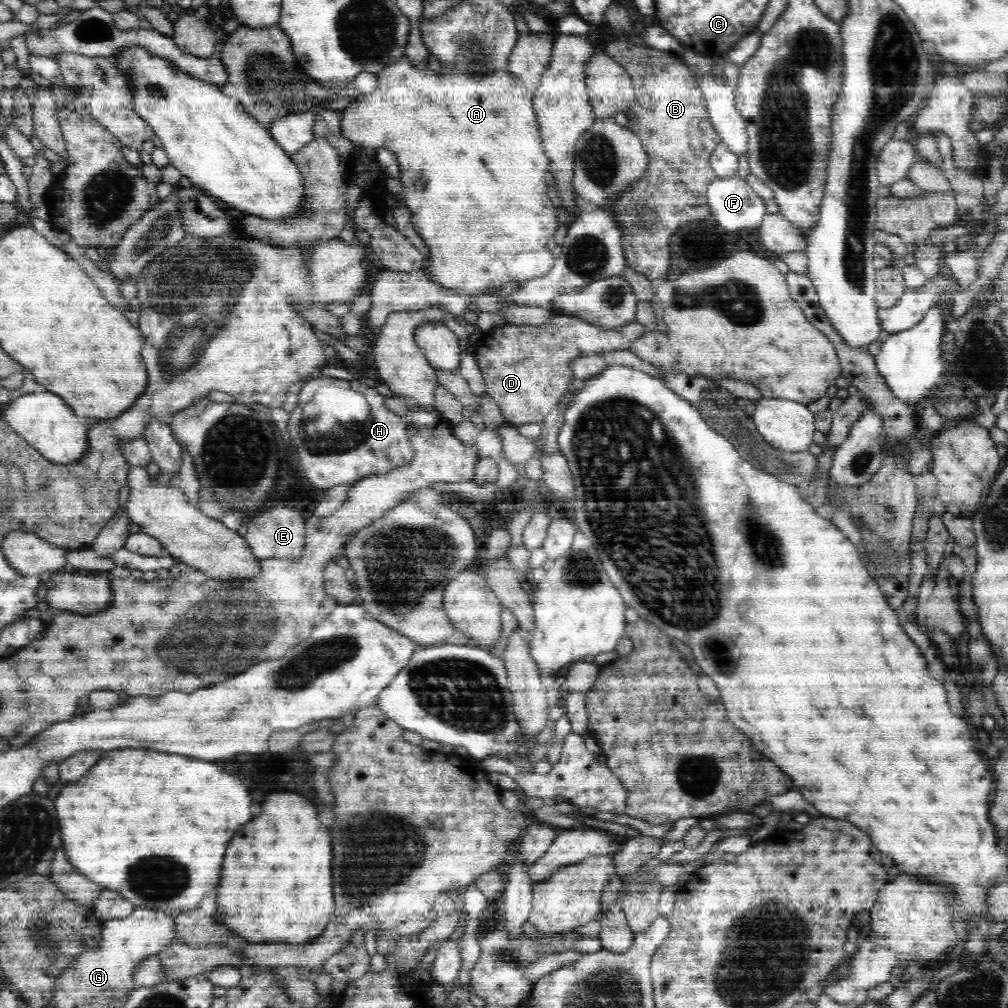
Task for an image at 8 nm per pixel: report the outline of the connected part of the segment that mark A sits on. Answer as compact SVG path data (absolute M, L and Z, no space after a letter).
M406 56L398 62L391 63L392 66L388 66L384 72L376 73L378 84L375 90L366 96L363 95L358 103L354 101L343 110L339 119L339 128L342 135L354 145L363 145L373 149L388 148L396 155L400 165L400 183L404 187L402 198L411 213L411 221L416 233L430 248L429 259L423 268L434 274L435 278L440 279L444 288L451 288L458 294L469 296L484 295L484 292L494 290L508 282L518 282L523 285L529 280L548 274L552 270L555 260L550 252L551 245L560 226L557 224L555 204L549 195L550 186L547 184L547 178L550 175L549 158L545 156L544 149L541 148L530 90L510 71L492 72L486 76L467 76L463 72L453 72L446 68L443 68L441 72L434 72L428 67L420 70L410 64Z

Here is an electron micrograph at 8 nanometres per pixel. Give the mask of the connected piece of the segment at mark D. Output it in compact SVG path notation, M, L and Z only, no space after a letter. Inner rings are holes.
M550 314L545 325L508 323L482 335L474 344L478 366L482 373L488 396L496 401L504 422L516 427L536 422L542 424L546 416L552 412L562 396L568 392L570 384L576 382L569 369L569 362L587 354L611 354L614 350L627 349L636 338L640 338L648 330L637 321L618 328L600 328L592 326L574 315Z

